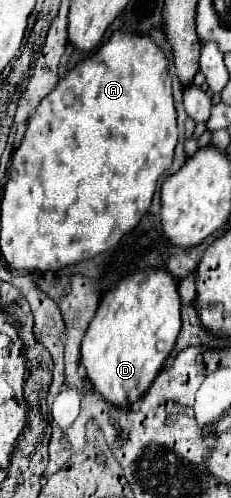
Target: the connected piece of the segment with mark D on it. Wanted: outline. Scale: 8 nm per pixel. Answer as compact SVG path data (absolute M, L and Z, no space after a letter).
M142 271L122 279L104 295L82 339L82 365L88 381L114 407L136 403L160 373L178 333L180 297L168 271Z

